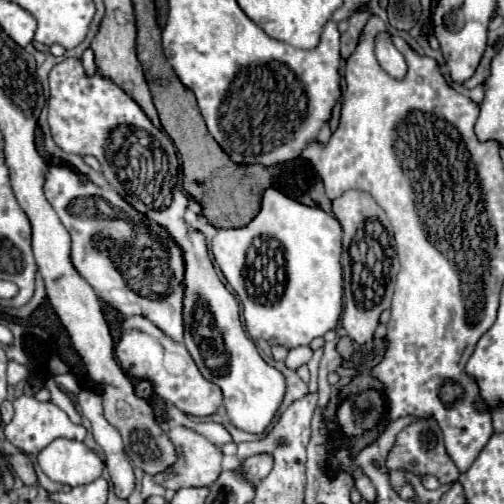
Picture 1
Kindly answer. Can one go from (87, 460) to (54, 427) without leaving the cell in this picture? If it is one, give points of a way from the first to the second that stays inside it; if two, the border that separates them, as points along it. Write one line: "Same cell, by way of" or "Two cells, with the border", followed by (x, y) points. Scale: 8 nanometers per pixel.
Two cells, with the border (36, 457), (37, 454), (40, 453), (42, 449), (44, 449), (44, 447), (47, 447), (52, 441), (54, 441), (54, 439), (60, 437), (86, 442)

